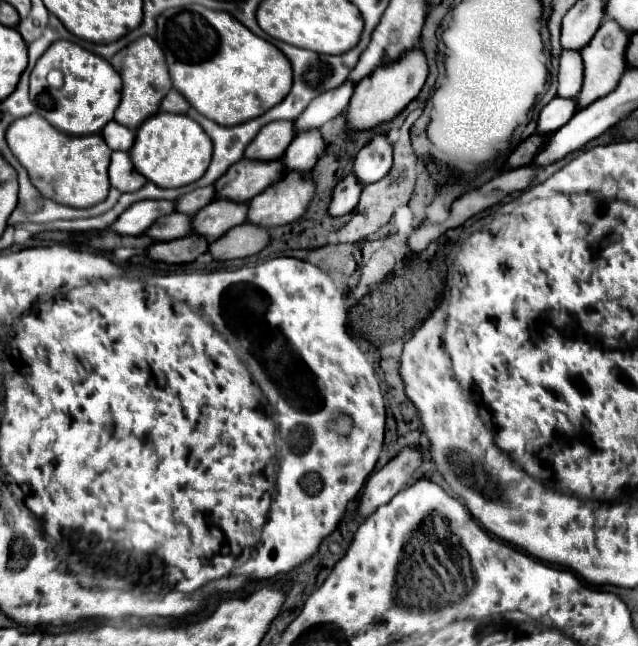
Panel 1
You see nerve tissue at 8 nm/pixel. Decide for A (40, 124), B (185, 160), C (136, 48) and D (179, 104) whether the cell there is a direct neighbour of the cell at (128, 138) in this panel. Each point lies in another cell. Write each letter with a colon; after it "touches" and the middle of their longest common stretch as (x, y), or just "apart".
A: touches (106, 142)
B: touches (134, 141)
C: touches (124, 125)
D: apart

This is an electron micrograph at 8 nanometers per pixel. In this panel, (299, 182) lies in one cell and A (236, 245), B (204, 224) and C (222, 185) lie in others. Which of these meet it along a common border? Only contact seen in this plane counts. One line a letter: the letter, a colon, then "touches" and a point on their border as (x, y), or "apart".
A: touches (257, 226)
B: touches (246, 212)
C: touches (264, 188)

